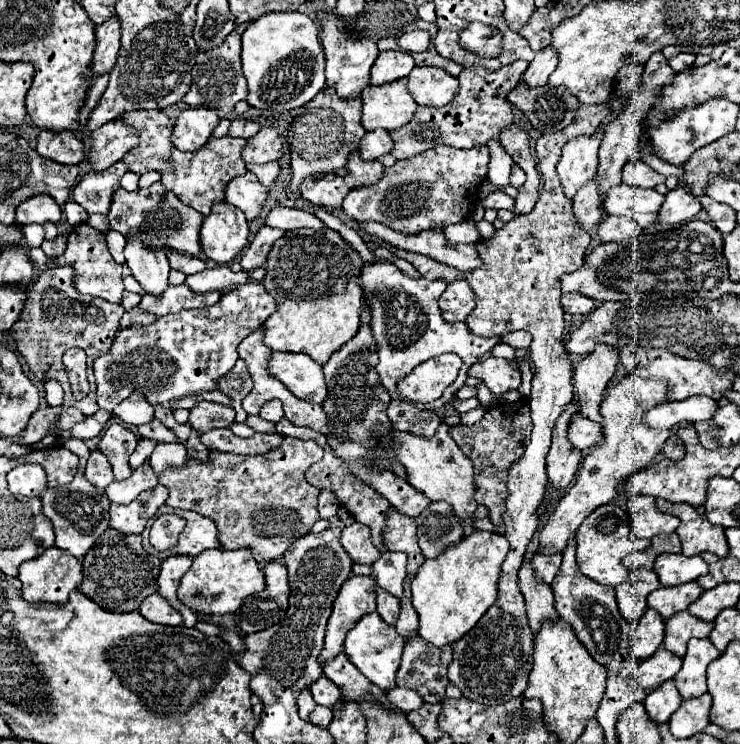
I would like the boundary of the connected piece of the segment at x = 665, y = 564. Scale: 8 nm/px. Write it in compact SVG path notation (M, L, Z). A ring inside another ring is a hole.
M659 554L653 568L663 586L679 586L683 582L693 582L699 576L707 574L707 562L701 556L683 556L683 554Z

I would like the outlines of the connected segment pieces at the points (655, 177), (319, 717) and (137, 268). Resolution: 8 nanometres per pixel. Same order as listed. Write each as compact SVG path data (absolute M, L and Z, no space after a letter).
M637 158L637 160L629 160L623 166L623 182L639 188L655 188L657 184L665 182L665 176L661 176L651 166L647 166L641 158Z
M317 705L317 708L311 712L311 716L309 716L309 720L313 722L313 724L317 724L317 726L323 726L323 728L327 728L329 724L331 724L331 710L329 708Z
M131 238L125 246L125 260L135 280L143 286L145 294L159 296L167 290L171 268L165 252L153 252L139 240Z

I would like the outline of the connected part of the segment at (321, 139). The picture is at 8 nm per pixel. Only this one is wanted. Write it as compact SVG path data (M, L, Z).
M333 88L321 90L311 102L299 108L299 114L295 116L287 144L291 150L291 192L299 196L299 186L307 178L319 178L327 174L339 172L339 176L347 174L347 156L355 150L359 150L359 142L365 136L365 128L361 124L361 100L339 100L335 96Z

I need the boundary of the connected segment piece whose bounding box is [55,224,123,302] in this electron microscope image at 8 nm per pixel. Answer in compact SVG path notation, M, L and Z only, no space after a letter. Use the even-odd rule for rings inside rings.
M79 224L75 228L71 228L69 232L69 240L67 240L67 248L65 252L57 258L55 266L57 264L71 264L75 266L75 282L77 282L77 288L79 292L83 294L91 294L91 296L99 296L103 300L109 300L109 302L119 302L123 298L123 282L121 282L121 264L117 264L105 244L105 234L91 228L89 224Z

